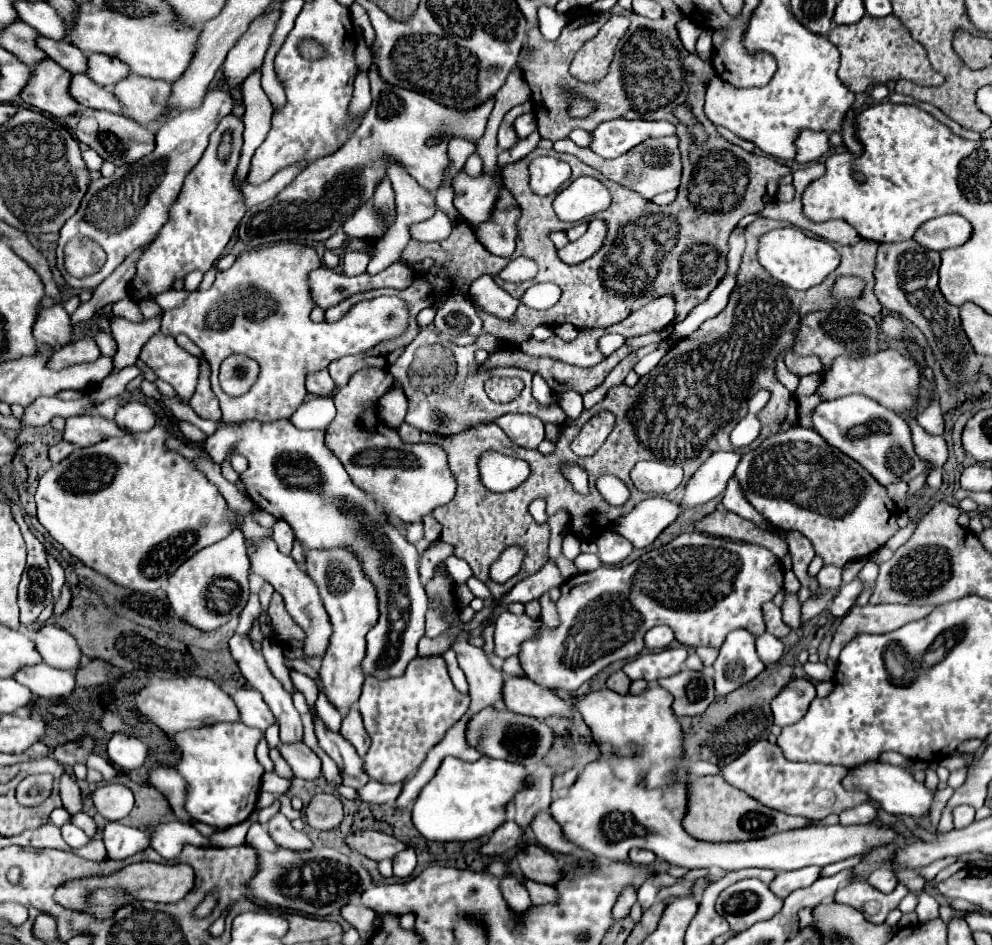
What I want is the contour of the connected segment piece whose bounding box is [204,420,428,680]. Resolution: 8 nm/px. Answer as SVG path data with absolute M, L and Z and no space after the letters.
M248 420L236 426L222 426L206 440L206 452L212 456L216 464L220 464L220 456L228 456L230 450L248 458L248 470L240 476L246 484L246 490L256 506L270 512L278 520L286 520L296 538L304 544L304 548L334 548L346 546L350 548L362 562L364 572L370 576L378 590L380 600L380 620L368 632L368 654L364 658L364 672L376 678L392 678L402 676L408 662L416 656L416 644L424 634L424 616L428 610L428 598L418 574L418 550L412 546L388 520L384 520L384 512L376 506L376 502L360 490L350 476L346 474L344 466L336 456L324 446L324 432L322 430L298 430L290 424L290 420L276 420L276 422L258 422Z

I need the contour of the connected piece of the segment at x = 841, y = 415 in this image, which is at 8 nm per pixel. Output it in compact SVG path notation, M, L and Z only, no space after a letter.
M848 394L836 400L822 402L812 412L814 428L828 444L848 454L852 460L860 462L864 470L868 470L880 484L888 486L896 480L912 480L921 473L930 470L930 466L916 456L914 444L910 440L910 428L906 420L878 404L864 394Z

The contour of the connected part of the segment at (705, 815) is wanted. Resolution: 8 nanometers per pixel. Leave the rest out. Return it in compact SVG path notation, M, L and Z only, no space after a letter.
M702 776L694 780L688 788L688 814L684 818L684 828L692 838L704 842L744 842L766 838L776 832L794 830L810 826L812 820L800 816L788 816L784 812L776 812L758 800L746 796L732 788L722 776Z

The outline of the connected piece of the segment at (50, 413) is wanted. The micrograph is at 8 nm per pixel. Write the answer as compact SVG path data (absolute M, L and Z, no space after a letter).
M84 394L78 400L70 400L70 402L64 402L56 396L54 398L36 398L26 408L22 422L26 426L42 426L42 424L48 424L54 416L70 418L70 416L84 414L84 410L94 410L94 400L88 394Z

